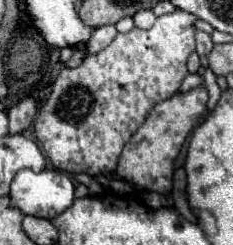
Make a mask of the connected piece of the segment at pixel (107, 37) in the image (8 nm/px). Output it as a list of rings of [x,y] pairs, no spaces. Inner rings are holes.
[[[105,25],[105,27],[93,29],[93,33],[85,45],[85,55],[95,55],[95,53],[103,51],[115,39],[115,35],[117,35],[115,25]]]

